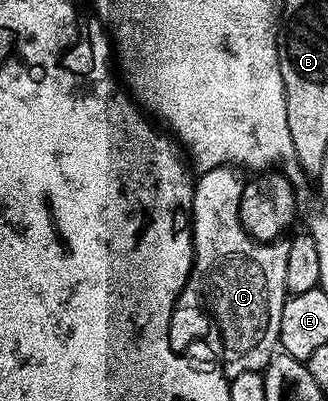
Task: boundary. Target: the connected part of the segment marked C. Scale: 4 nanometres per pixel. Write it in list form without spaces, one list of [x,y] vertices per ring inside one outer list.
[[[227,165],[217,167],[211,171],[203,171],[194,179],[194,196],[192,197],[192,230],[194,233],[194,267],[190,270],[188,281],[184,289],[178,295],[178,300],[174,303],[174,312],[170,318],[170,345],[175,349],[186,349],[189,343],[194,343],[197,339],[207,339],[212,350],[218,354],[217,362],[223,375],[233,377],[240,373],[252,373],[253,371],[265,372],[266,366],[270,364],[270,358],[275,355],[279,346],[278,334],[280,333],[280,313],[284,313],[284,305],[288,298],[286,286],[284,285],[284,265],[288,265],[288,242],[277,241],[270,243],[260,243],[252,239],[245,231],[241,223],[241,199],[244,188],[244,180],[235,168]]]

